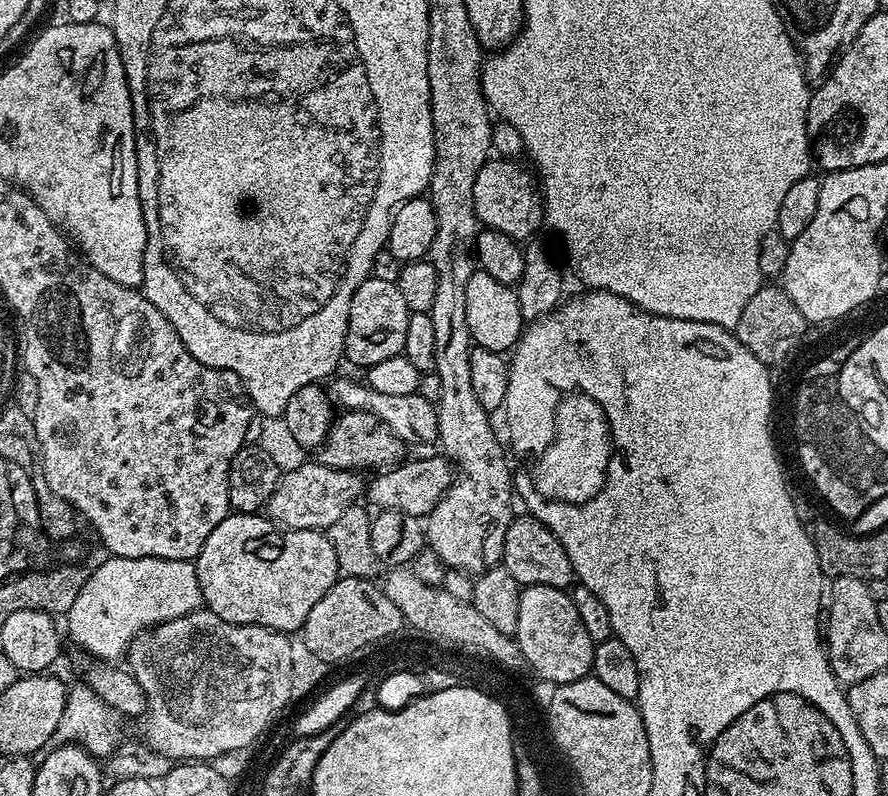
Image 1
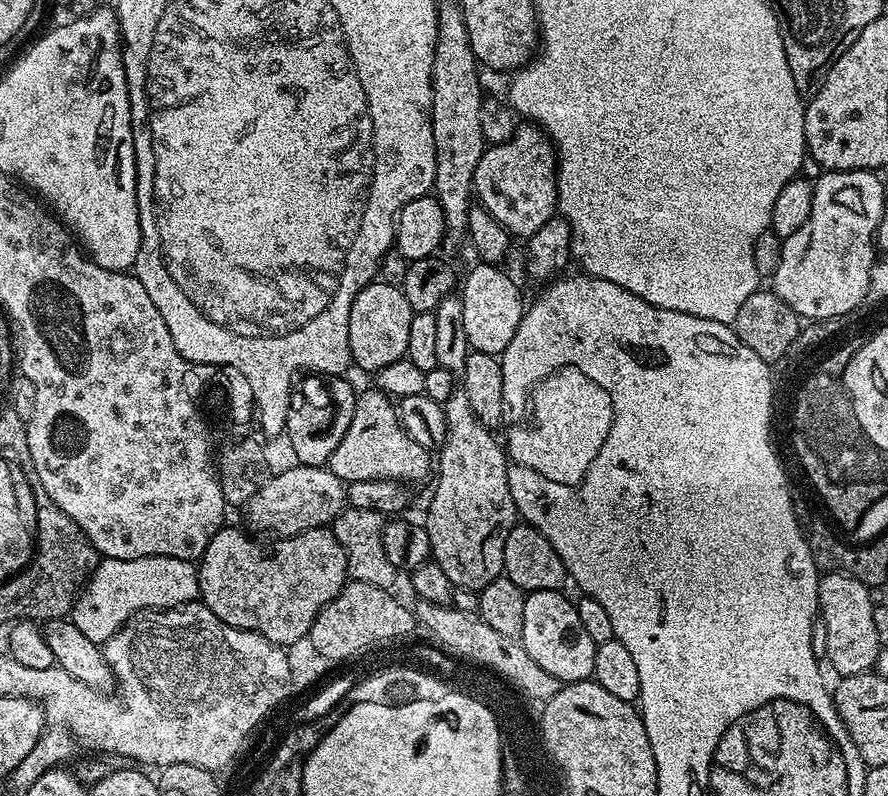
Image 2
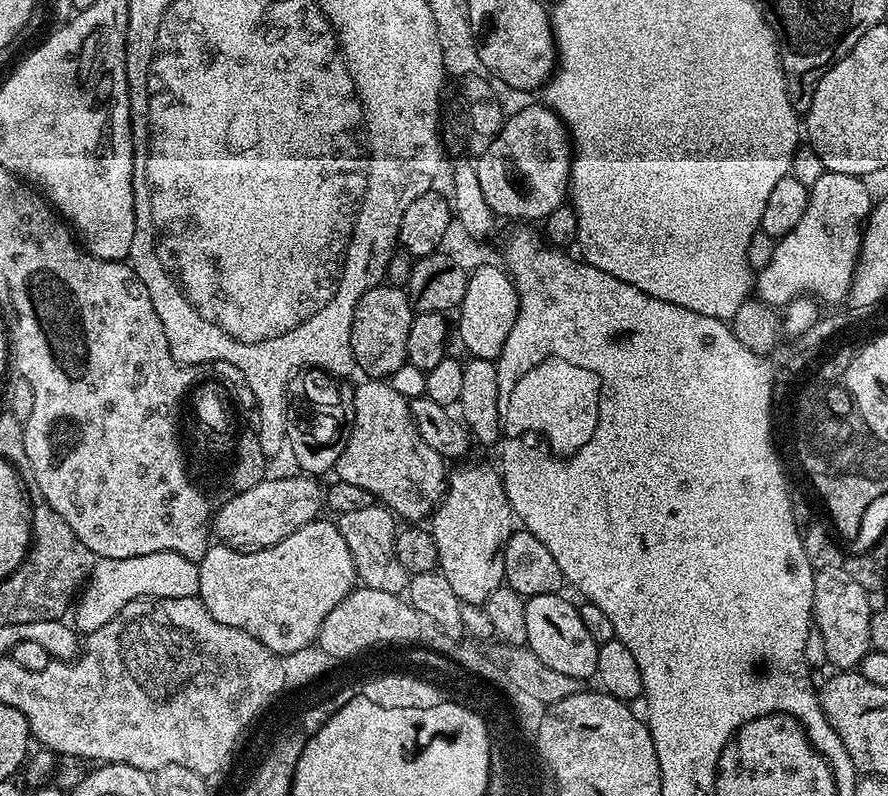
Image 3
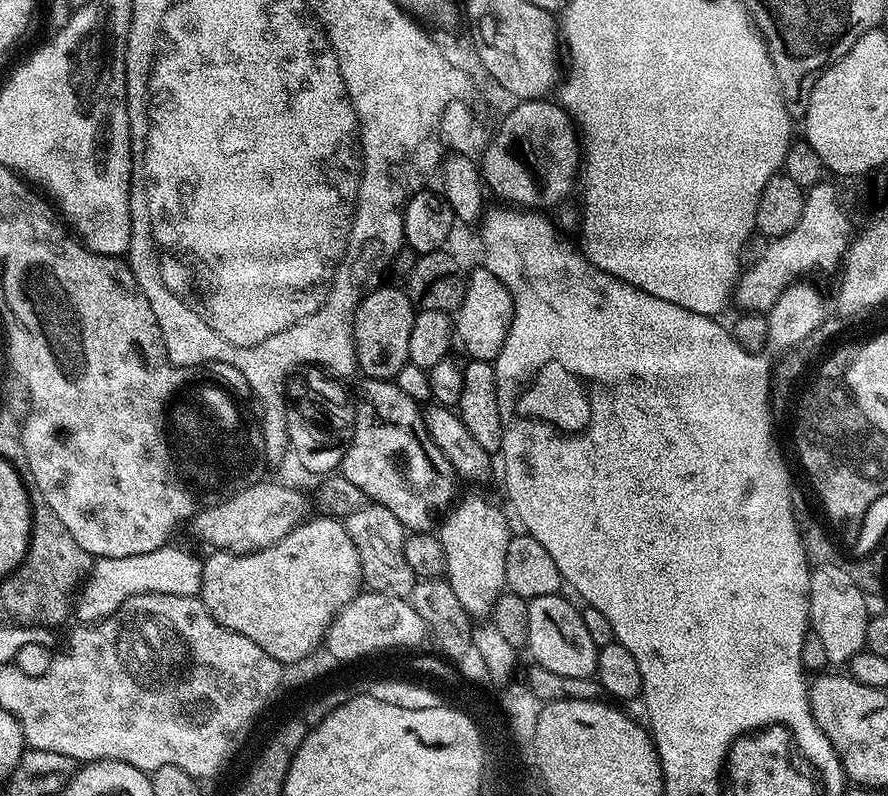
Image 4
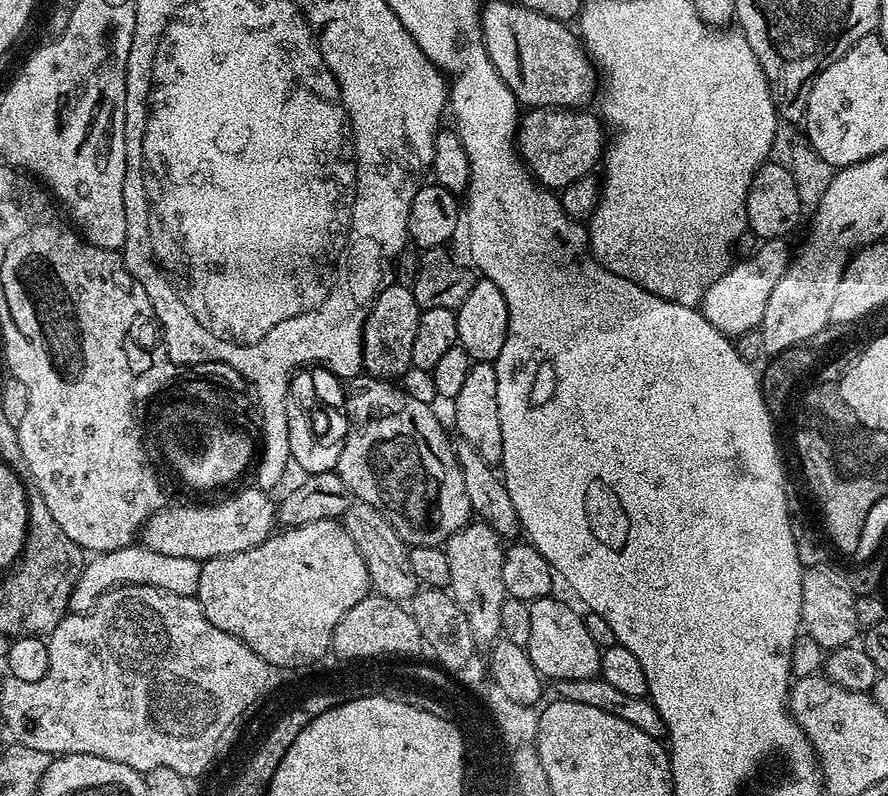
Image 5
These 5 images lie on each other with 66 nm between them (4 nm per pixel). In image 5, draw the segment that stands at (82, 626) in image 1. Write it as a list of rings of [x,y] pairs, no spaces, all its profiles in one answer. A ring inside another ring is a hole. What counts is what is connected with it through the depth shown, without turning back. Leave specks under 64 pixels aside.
[[[136,542],[126,548],[95,553],[85,563],[82,574],[70,594],[69,613],[88,612],[105,592],[122,584],[150,584],[170,590],[174,594],[195,596],[198,590],[200,565],[201,561],[194,558],[172,558],[170,554],[158,554]]]

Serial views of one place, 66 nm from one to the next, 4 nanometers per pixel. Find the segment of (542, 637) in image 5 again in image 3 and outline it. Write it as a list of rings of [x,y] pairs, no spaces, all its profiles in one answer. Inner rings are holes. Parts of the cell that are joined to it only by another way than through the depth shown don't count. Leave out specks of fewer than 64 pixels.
[[[542,594],[541,596],[529,596],[526,600],[526,638],[527,648],[546,666],[551,666],[553,670],[559,670],[562,674],[570,674],[570,678],[578,678],[587,681],[596,675],[596,649],[598,645],[594,638],[590,638],[590,633],[586,631],[586,626],[582,623],[579,607],[564,597],[564,594]]]

